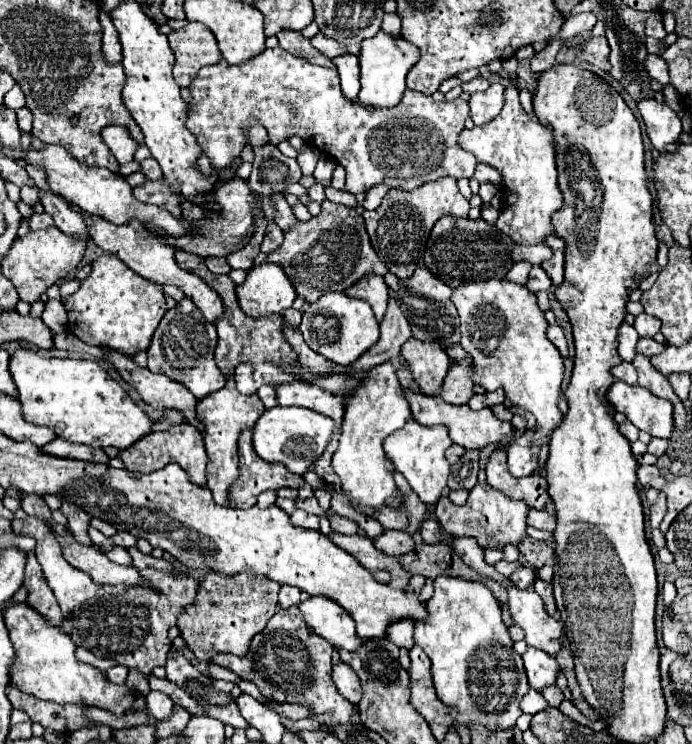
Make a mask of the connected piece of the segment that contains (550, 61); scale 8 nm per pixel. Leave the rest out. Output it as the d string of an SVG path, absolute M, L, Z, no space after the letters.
M552 40L544 50L540 50L540 52L536 52L532 58L530 58L530 66L532 66L532 72L536 72L536 74L540 74L540 72L544 72L544 70L548 70L548 68L552 68L554 64L556 64L556 54L560 52L560 48L562 48L562 40Z

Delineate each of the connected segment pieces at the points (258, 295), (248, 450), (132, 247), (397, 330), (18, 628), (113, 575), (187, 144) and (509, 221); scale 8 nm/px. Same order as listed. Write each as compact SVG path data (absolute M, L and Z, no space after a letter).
M264 262L252 268L246 282L236 288L238 302L248 316L282 314L296 300L296 290L282 266Z
M246 426L238 438L240 452L240 476L230 488L230 502L236 508L250 508L264 490L280 488L300 488L304 478L286 470L282 464L270 464L262 460L252 446L252 426Z
M94 218L94 222L88 222L90 228L90 238L94 240L94 244L106 252L116 254L128 268L132 268L136 274L140 274L142 278L148 278L156 284L172 284L178 286L186 296L192 298L192 302L196 304L196 308L206 316L208 322L216 324L216 320L220 320L224 316L224 306L222 300L218 298L218 294L214 294L214 290L210 290L210 286L206 286L206 282L202 282L202 278L198 278L196 274L190 274L188 270L182 270L178 266L178 262L174 260L174 246L170 246L166 240L158 238L156 234L152 234L150 230L146 230L140 222L130 222L126 226L116 226L112 222L106 222L104 218Z
M390 296L388 300L388 312L380 324L380 340L354 362L354 370L370 370L390 358L400 356L400 346L412 336L410 324L406 316L402 314L402 308L398 306L398 300Z
M8 602L6 628L10 632L10 642L16 650L10 680L18 686L18 690L32 694L40 700L52 700L56 704L96 706L112 714L124 714L132 710L136 696L126 686L108 682L98 668L78 662L74 656L76 644L68 638L68 634L62 634L60 626L48 626L46 620L28 604Z
M68 530L56 532L56 538L62 546L64 558L74 568L84 570L96 584L126 584L126 586L148 584L148 580L134 566L120 566L110 562L98 548L78 544Z
M120 2L110 12L112 24L118 30L120 44L122 44L122 68L126 74L126 84L122 88L122 100L128 108L134 122L140 126L144 134L144 144L150 148L152 158L158 160L164 180L172 186L174 192L182 194L186 200L194 200L198 204L206 202L206 194L214 190L216 176L204 176L196 170L196 158L200 156L200 146L184 126L186 120L186 104L180 98L180 86L172 78L172 64L174 54L168 46L168 38L158 32L154 22L150 20L142 4L138 2Z
M506 88L506 100L502 112L484 126L474 126L472 130L464 128L458 136L458 144L464 150L470 150L478 162L494 166L502 174L502 206L500 206L500 218L494 224L498 230L508 234L516 244L542 244L546 246L546 236L554 234L552 226L552 214L562 208L562 192L556 184L556 160L554 160L554 146L550 138L550 128L540 124L538 120L530 118L528 112L522 108L518 100L518 88Z

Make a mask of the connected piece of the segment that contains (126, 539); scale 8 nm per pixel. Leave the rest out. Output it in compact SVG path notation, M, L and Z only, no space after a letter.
M116 532L114 536L110 536L110 540L116 544L116 546L122 546L122 548L132 548L136 546L136 536L128 534L128 532Z

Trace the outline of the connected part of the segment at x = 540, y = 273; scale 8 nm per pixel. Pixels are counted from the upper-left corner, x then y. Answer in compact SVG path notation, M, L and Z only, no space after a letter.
M532 266L530 270L530 278L526 288L530 292L538 292L538 290L550 290L552 288L552 280L548 278L548 274L542 270L542 266Z

